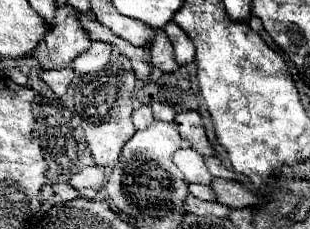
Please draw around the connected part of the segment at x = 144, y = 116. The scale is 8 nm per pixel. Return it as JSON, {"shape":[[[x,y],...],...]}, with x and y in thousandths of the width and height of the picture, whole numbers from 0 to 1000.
{"shape":[[[452,459],[445,476],[432,476],[426,493],[426,537],[439,563],[471,563],[490,537],[490,476],[477,459]]]}

